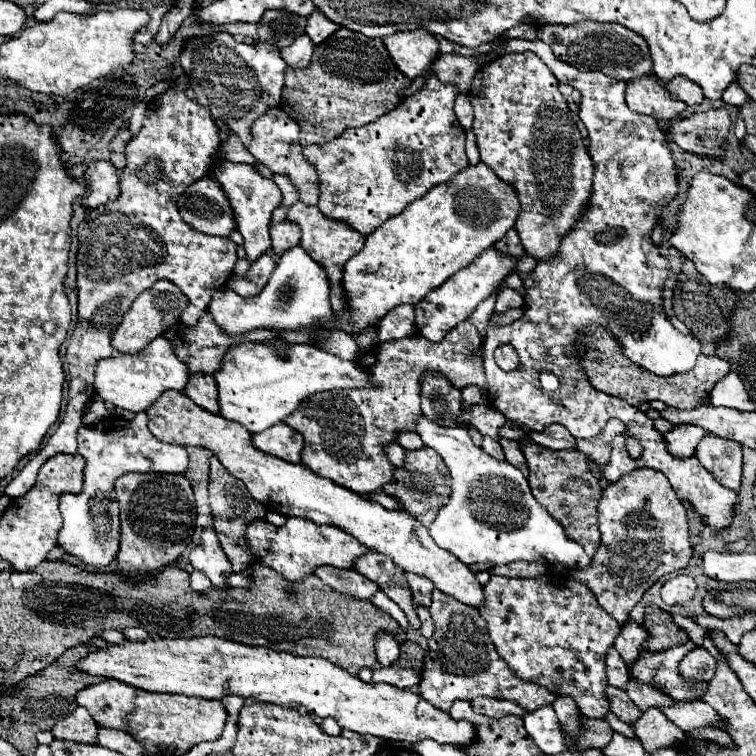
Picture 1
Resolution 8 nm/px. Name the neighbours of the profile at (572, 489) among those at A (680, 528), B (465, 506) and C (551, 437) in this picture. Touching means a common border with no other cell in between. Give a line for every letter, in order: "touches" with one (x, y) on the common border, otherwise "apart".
A: touches (597, 524)
B: touches (556, 518)
C: touches (549, 447)

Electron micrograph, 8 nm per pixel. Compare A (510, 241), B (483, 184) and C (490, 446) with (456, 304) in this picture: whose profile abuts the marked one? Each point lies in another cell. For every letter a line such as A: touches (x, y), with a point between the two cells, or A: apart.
A: touches (504, 253)
B: touches (454, 273)
C: apart

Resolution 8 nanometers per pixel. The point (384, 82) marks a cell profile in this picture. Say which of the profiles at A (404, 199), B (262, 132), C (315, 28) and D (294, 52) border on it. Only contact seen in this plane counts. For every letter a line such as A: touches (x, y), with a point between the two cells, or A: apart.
A: touches (357, 126)
B: touches (296, 122)
C: touches (328, 37)
D: touches (306, 65)

